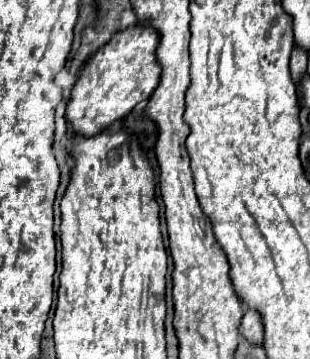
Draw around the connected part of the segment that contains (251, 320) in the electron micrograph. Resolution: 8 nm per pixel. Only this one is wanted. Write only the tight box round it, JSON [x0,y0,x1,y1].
[243,310,263,342]

